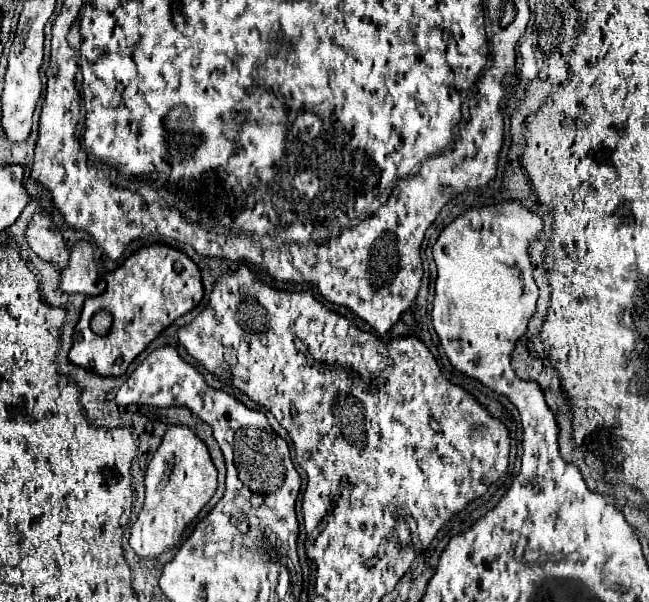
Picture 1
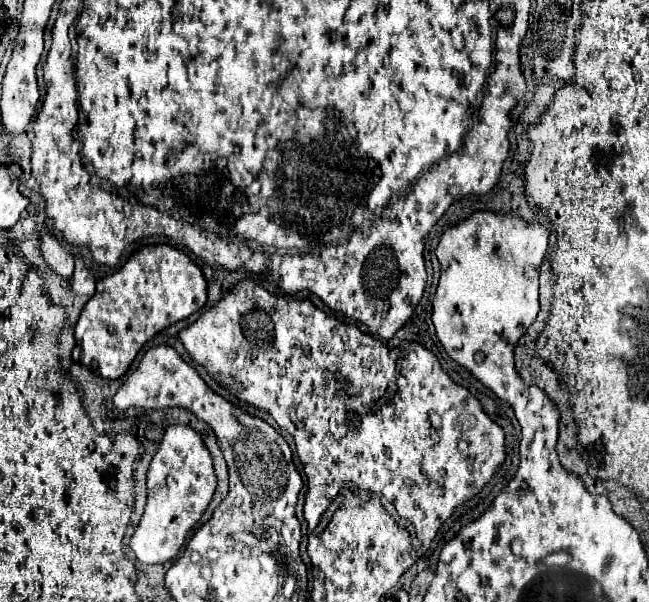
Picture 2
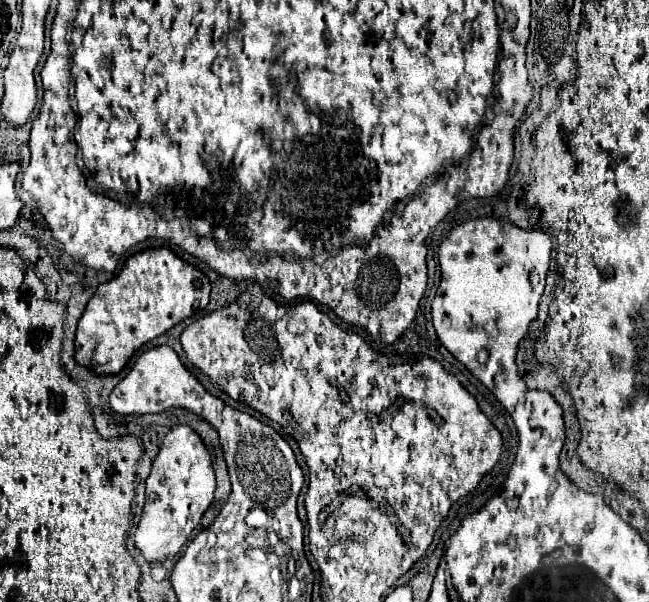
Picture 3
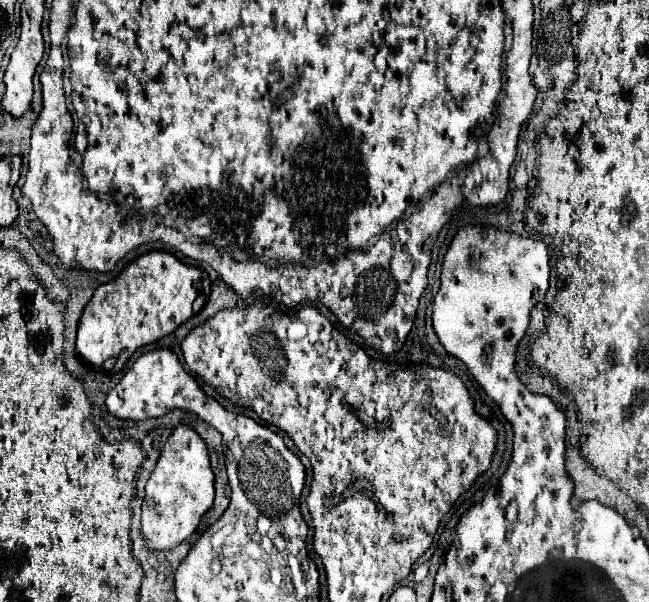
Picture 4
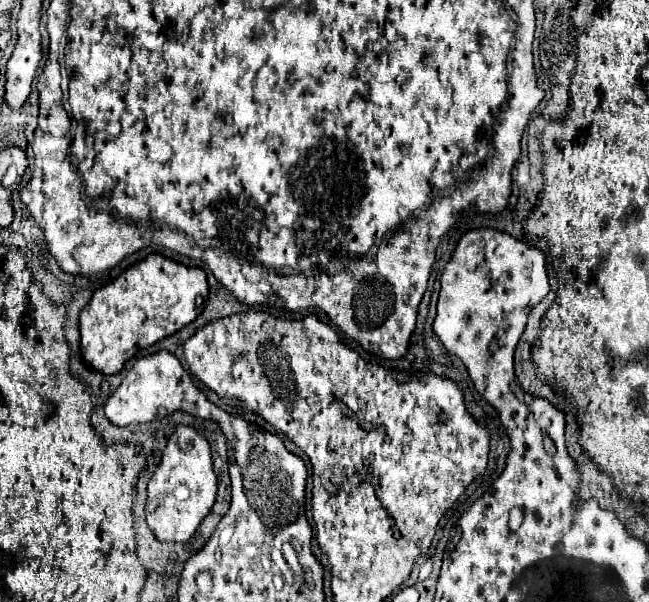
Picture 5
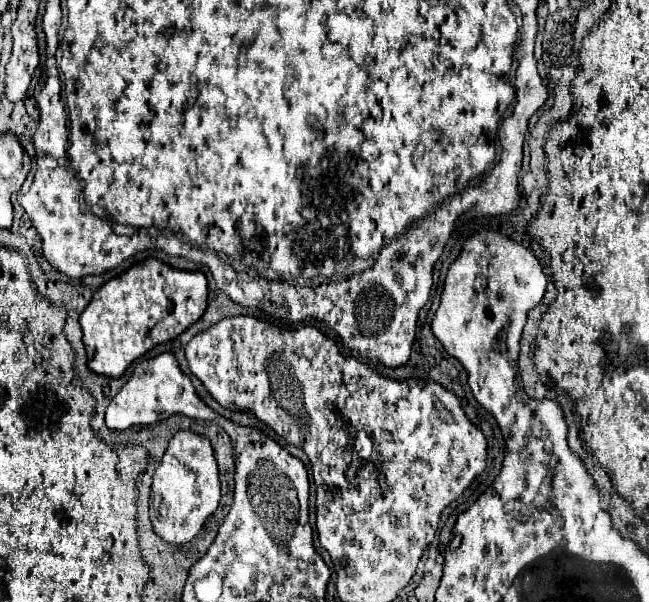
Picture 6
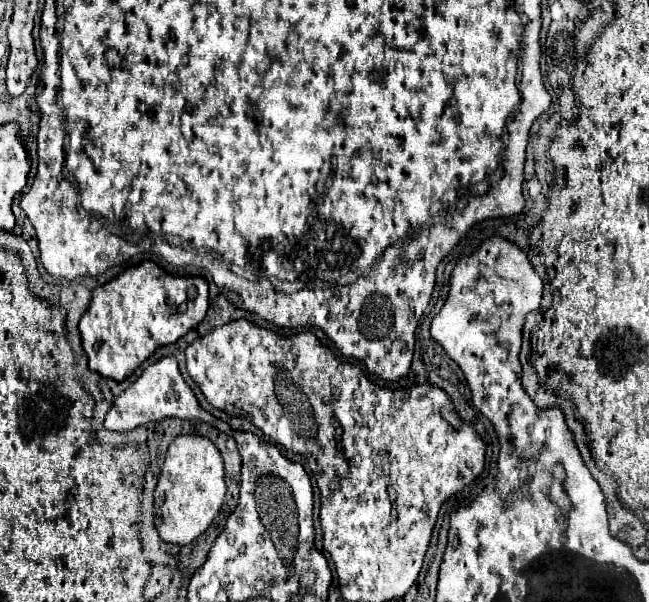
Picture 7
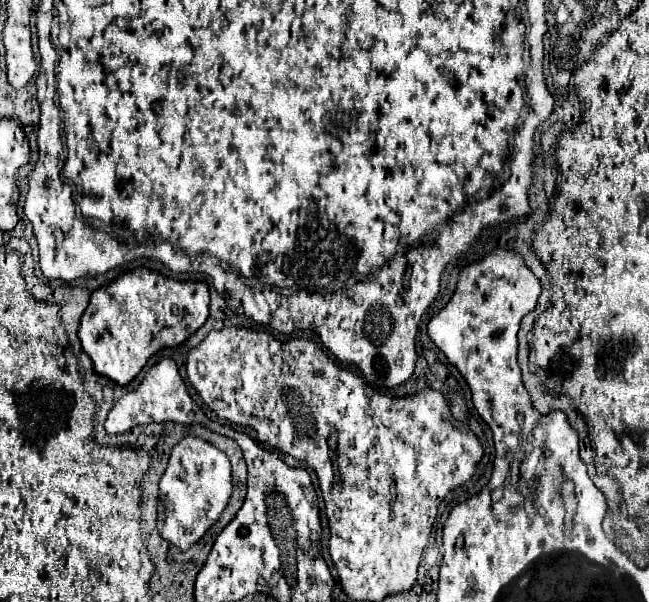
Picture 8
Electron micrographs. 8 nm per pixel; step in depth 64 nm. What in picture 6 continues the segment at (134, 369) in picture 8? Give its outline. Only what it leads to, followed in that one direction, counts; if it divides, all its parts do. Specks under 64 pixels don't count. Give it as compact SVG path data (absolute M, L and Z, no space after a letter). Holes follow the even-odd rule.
M148 258L136 266L132 266L122 276L106 282L102 288L98 288L88 304L88 308L80 314L80 326L84 332L84 348L88 354L88 368L96 374L120 378L126 368L144 356L152 346L168 342L182 334L190 324L194 324L206 310L206 296L208 296L208 284L204 272L188 272L188 270L176 270L168 264L164 264L158 258Z

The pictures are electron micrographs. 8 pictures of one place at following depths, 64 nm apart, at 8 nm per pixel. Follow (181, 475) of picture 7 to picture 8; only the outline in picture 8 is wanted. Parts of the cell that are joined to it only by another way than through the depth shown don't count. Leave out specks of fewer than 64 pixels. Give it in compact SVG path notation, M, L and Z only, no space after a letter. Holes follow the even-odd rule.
M186 436L172 448L158 494L158 532L164 540L188 550L206 534L230 500L232 478L228 478L228 470L226 454L198 436Z

